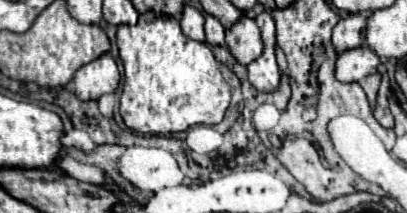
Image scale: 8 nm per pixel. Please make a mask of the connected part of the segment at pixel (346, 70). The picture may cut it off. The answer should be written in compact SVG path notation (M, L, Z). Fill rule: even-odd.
M362 45L358 49L350 49L338 55L336 79L342 83L360 81L366 75L376 73L378 65L380 65L380 57L368 45Z

